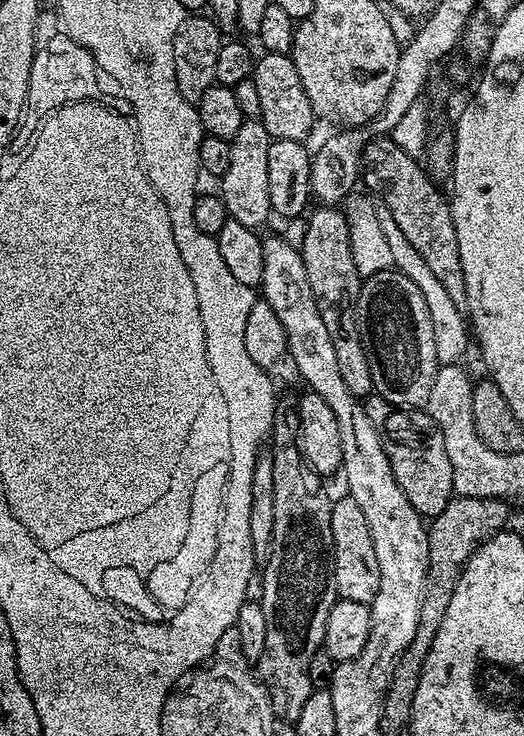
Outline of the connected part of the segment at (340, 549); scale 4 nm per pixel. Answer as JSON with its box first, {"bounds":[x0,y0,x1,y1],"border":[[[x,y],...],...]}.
{"bounds":[331,495,380,605],"border":[[[350,495],[341,496],[341,500],[331,501],[332,581],[336,583],[336,594],[339,599],[371,605],[374,594],[378,594],[378,578],[380,577],[378,558],[374,555],[374,538],[370,538],[370,526],[366,526],[366,514],[362,514],[362,506],[358,506],[358,502],[354,502],[354,498]]]}

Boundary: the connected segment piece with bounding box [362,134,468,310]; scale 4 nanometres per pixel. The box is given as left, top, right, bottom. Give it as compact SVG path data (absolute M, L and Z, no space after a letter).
M377 135L364 147L362 184L386 210L390 210L395 225L406 234L407 241L418 250L427 268L442 284L450 299L461 310L467 309L466 282L458 254L458 234L454 230L452 206L447 195L436 189L437 181L426 171L417 157L406 154L387 135Z

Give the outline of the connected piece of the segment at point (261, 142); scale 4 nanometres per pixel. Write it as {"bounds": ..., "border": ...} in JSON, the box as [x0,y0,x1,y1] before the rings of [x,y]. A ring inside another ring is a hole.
{"bounds":[218,118,273,229],"border":[[[259,118],[245,119],[242,126],[238,126],[238,134],[230,141],[230,166],[226,174],[219,177],[218,195],[224,201],[231,219],[242,222],[242,226],[263,229],[268,216],[273,215],[270,206],[270,146],[272,137],[268,135],[266,126]]]}

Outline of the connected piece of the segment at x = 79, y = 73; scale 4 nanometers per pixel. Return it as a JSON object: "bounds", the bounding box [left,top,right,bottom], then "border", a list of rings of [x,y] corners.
{"bounds":[17,36,100,139],"border":[[[46,36],[39,38],[39,45],[32,55],[30,78],[27,80],[27,114],[17,129],[17,139],[29,139],[40,118],[53,115],[64,104],[99,99],[98,78],[100,79],[98,62],[90,56],[85,47],[72,45],[64,38],[59,39],[56,44],[50,43]]]}

